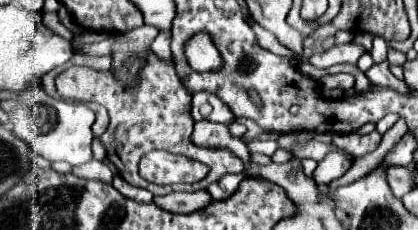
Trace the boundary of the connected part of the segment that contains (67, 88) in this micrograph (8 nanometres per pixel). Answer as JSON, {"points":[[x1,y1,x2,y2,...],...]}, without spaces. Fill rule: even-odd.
{"points":[[148,56,148,64,144,66,144,76,140,76,140,84,128,92,128,88,120,88,116,84,112,72,96,72,86,66,72,66,66,68,56,78,56,88,62,98,68,100,80,100,80,102,96,102,104,106,110,114,108,130,100,136,108,160,114,162,114,166,120,170,120,176,132,184,150,190,154,196,166,196,170,192,196,192,206,190,210,184,220,180,224,174,240,174,244,170,244,162,230,150,208,150,208,148,196,148,190,142,192,134,192,116,190,116,190,92,184,92,180,78,176,76,176,70,172,64,166,64,158,60,156,56],[152,150,168,150,174,154,184,155,200,162,206,162,210,166,208,176,198,184,172,184,172,186,156,186,138,174,138,162,142,154]]}

